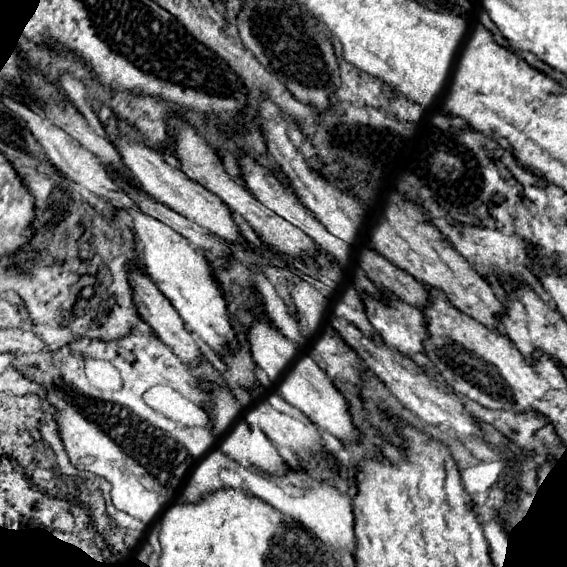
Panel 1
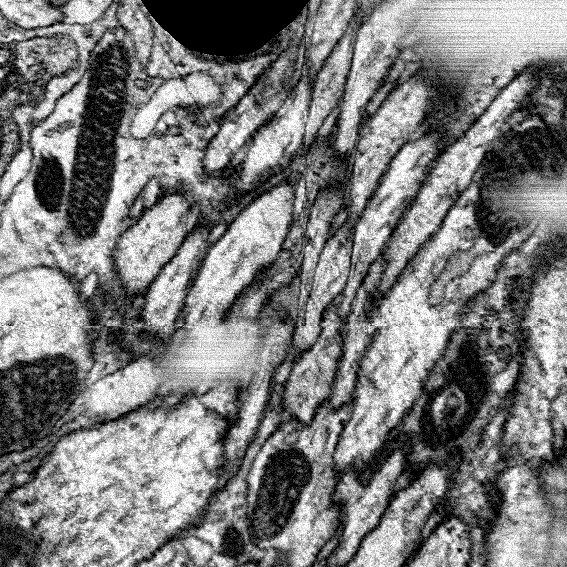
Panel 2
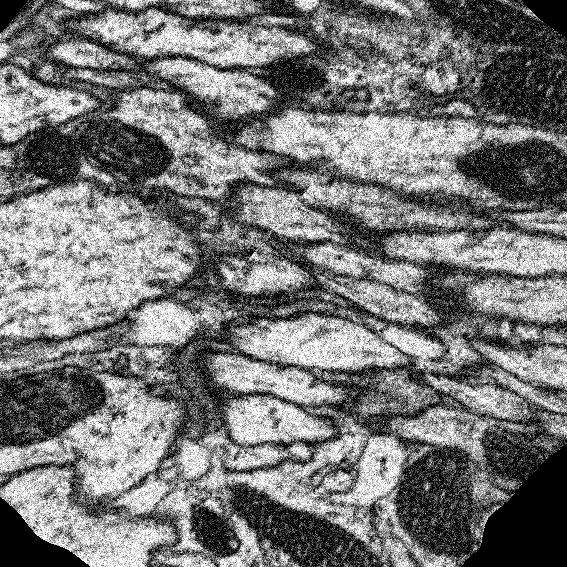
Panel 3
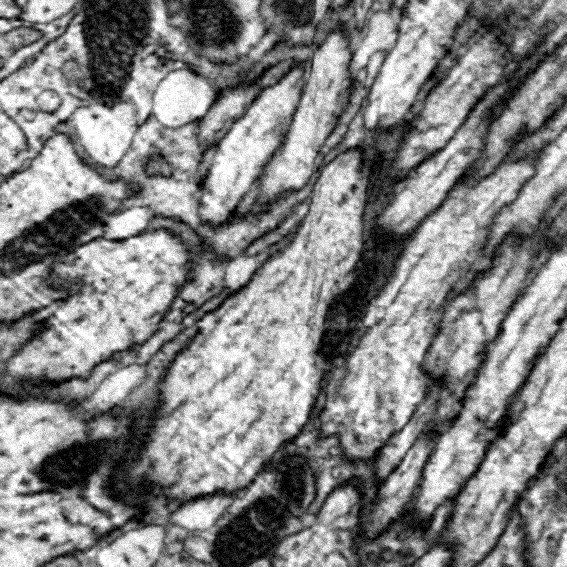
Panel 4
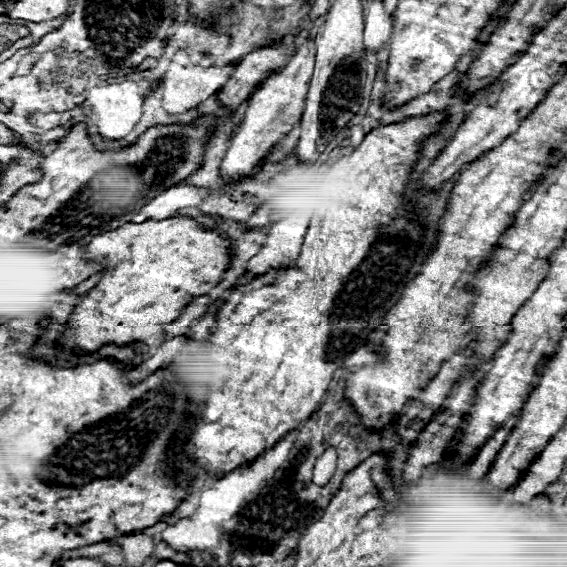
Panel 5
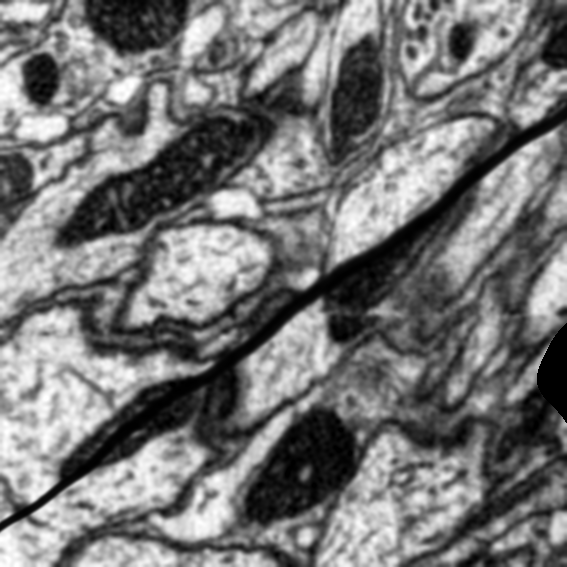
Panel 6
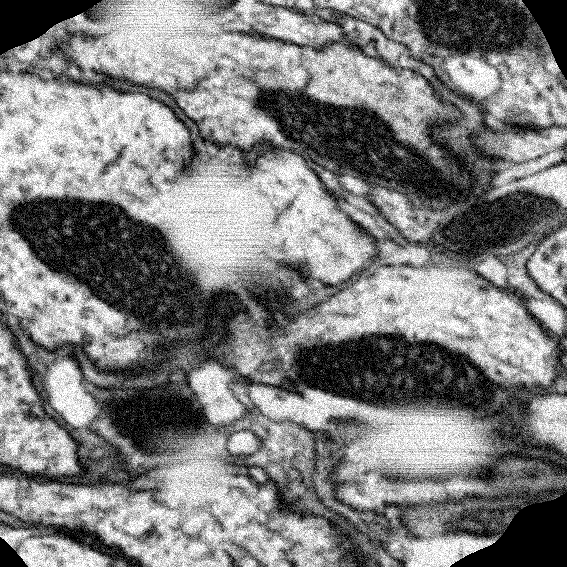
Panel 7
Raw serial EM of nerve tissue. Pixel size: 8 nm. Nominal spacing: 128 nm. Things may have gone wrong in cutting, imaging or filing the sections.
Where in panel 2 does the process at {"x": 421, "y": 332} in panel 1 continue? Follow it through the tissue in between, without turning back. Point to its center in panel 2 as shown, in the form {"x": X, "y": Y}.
{"x": 309, "y": 385}

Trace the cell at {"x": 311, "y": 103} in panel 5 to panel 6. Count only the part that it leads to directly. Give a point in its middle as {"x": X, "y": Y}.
{"x": 351, "y": 102}

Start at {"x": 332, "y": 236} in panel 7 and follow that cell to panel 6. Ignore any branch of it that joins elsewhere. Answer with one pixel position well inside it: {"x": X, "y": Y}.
{"x": 195, "y": 273}

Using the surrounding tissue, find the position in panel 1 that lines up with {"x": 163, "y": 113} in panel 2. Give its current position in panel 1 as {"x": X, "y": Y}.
{"x": 87, "y": 338}

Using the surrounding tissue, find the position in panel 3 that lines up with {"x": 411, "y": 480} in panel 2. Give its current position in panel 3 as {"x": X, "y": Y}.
{"x": 214, "y": 60}

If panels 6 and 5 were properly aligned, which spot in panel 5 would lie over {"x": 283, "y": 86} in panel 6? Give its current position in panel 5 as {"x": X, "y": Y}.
{"x": 275, "y": 75}

